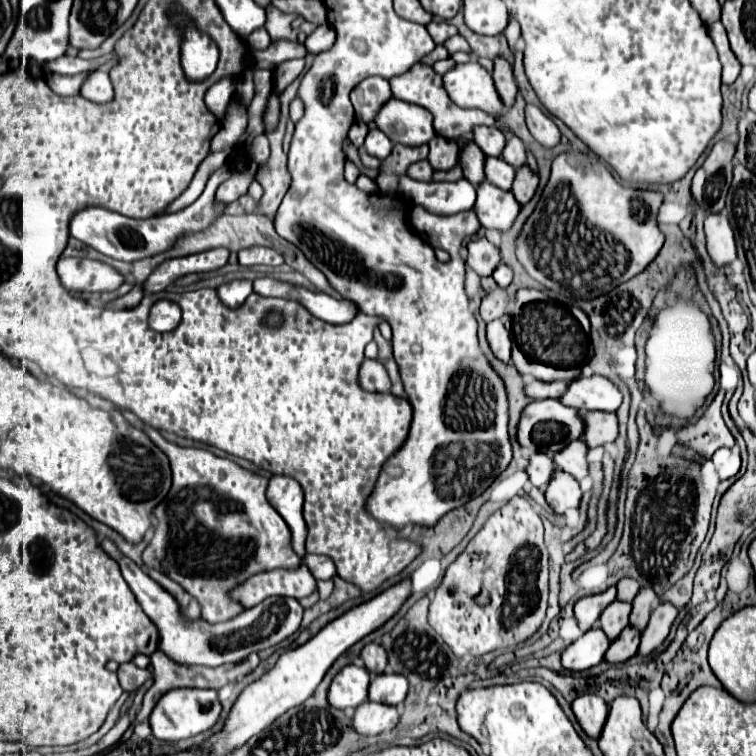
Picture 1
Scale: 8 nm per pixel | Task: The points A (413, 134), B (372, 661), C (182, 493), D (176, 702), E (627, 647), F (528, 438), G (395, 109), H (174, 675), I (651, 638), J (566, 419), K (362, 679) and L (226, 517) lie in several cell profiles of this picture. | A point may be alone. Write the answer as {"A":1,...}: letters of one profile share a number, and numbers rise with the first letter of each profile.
{"A":1,"B":2,"C":3,"D":4,"E":5,"F":6,"G":1,"H":7,"I":8,"J":6,"K":9,"L":3}

